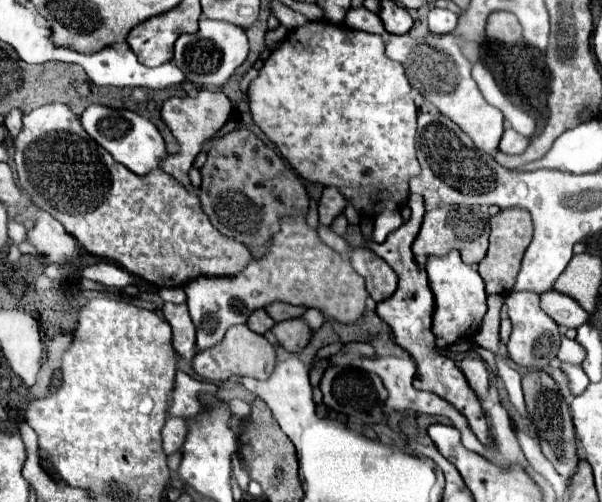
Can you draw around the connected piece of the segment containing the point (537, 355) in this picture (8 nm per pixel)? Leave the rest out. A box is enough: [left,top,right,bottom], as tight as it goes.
[504,291,560,369]

